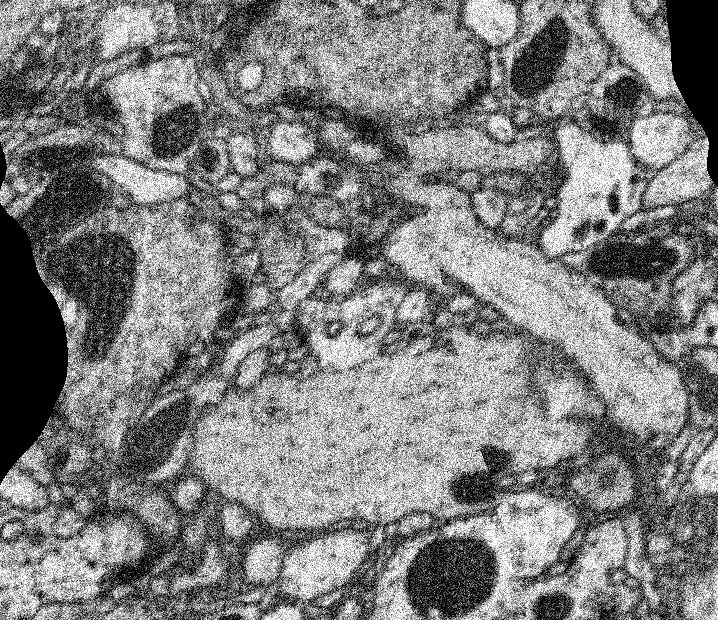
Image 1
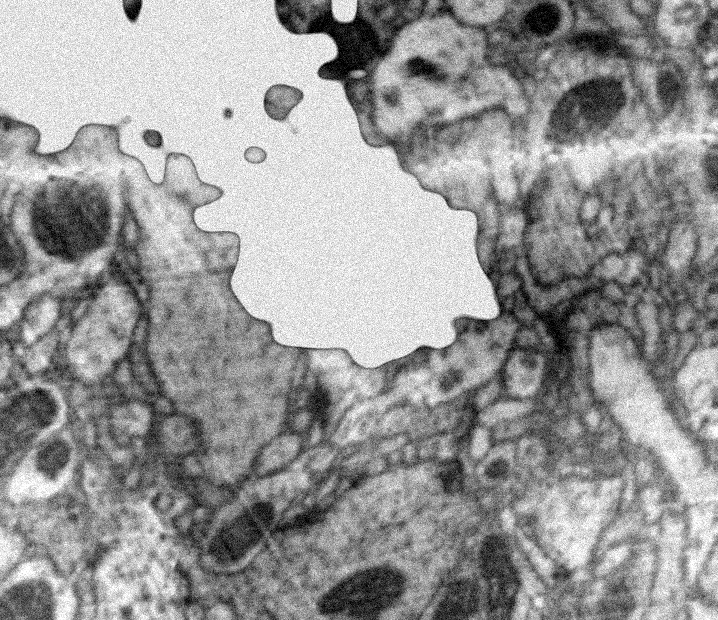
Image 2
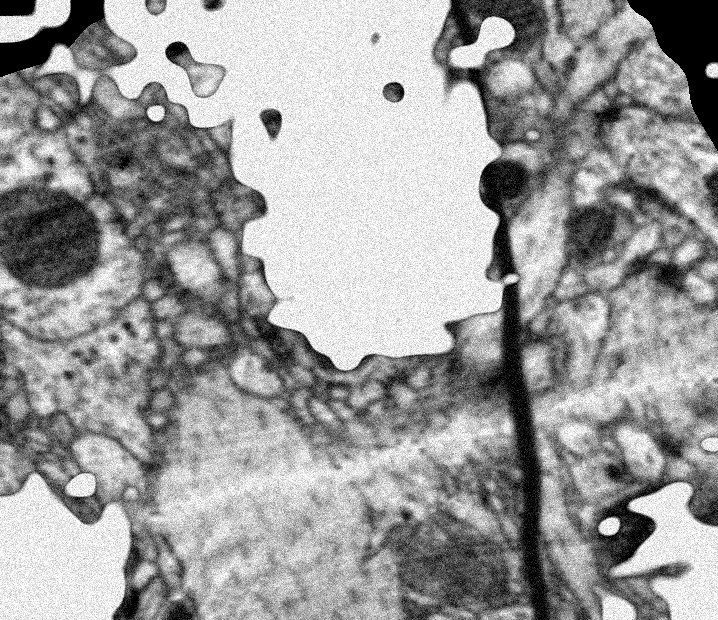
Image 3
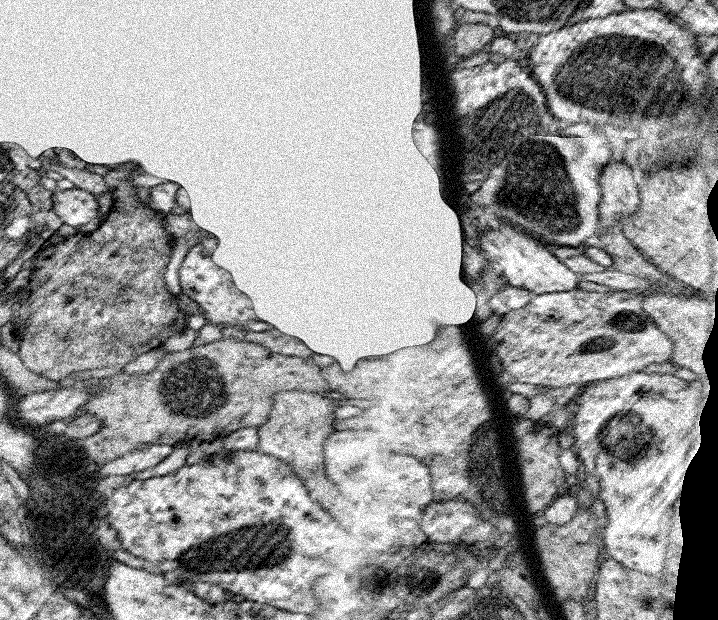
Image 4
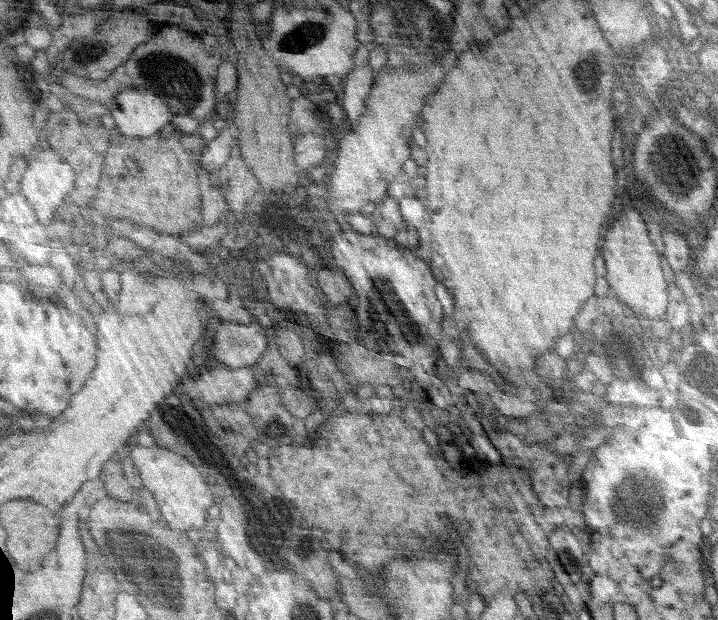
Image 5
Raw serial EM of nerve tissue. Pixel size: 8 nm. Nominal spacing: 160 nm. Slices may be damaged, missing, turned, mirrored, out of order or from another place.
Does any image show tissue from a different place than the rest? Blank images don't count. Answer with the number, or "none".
4

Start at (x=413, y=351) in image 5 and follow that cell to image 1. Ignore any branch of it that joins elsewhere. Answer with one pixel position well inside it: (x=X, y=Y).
(x=341, y=351)

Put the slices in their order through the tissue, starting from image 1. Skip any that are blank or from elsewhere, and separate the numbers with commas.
1, 2, 5, 3

